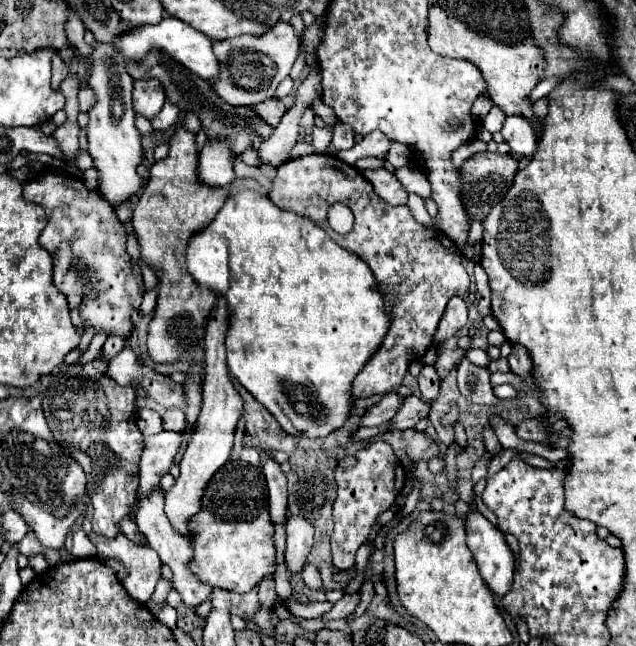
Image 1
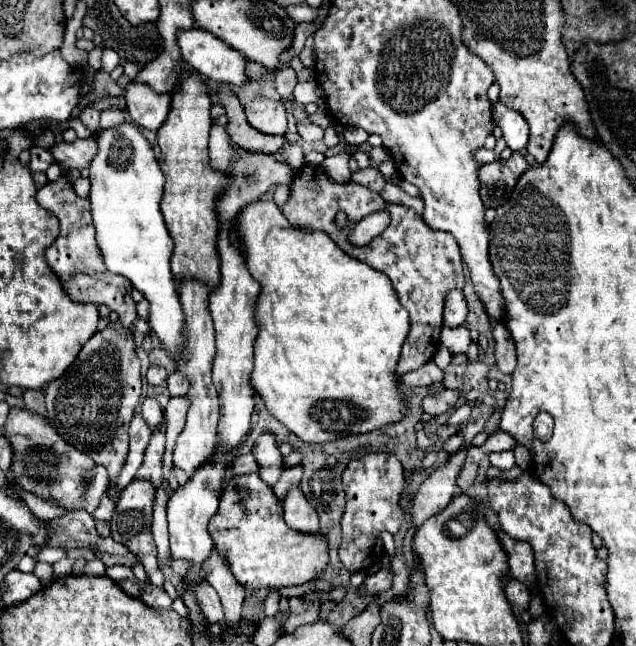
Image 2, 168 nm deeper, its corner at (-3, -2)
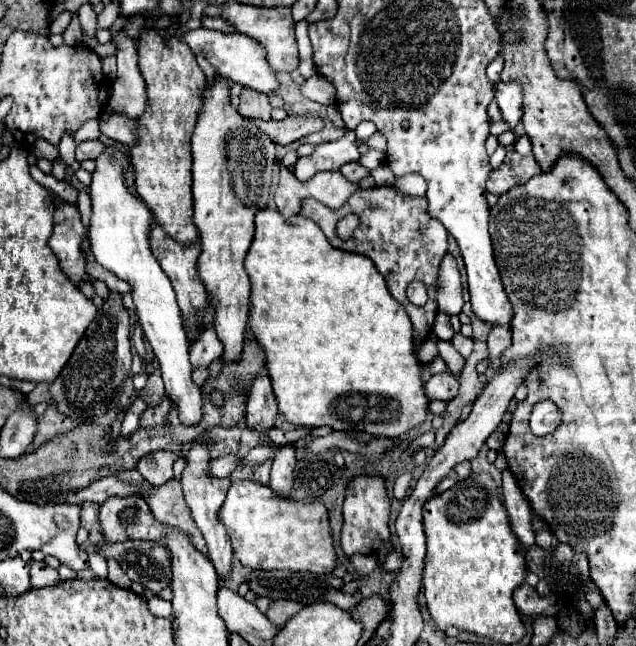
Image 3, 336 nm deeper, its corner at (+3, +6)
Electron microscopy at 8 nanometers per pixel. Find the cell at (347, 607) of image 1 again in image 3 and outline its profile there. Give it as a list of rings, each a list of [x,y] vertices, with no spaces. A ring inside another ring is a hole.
[[[390,552],[386,556],[386,560],[380,564],[380,568],[384,572],[398,572],[400,570],[400,564],[402,564],[402,554],[400,552]]]

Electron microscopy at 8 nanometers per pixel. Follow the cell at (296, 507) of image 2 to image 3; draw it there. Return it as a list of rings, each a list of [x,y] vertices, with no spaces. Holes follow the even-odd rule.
[[[286,444],[286,448],[282,448],[276,454],[270,472],[270,488],[282,498],[290,498],[290,492],[294,488],[294,464],[296,464],[294,450]]]

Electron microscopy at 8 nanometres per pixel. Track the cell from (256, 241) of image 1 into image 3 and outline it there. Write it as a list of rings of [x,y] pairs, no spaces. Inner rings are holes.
[[[272,208],[256,212],[256,234],[246,256],[246,272],[252,280],[248,330],[266,354],[278,410],[290,424],[304,428],[330,426],[386,438],[406,434],[426,420],[428,410],[406,310],[392,298],[368,256],[334,248],[320,226],[302,216],[296,218],[286,220]]]

